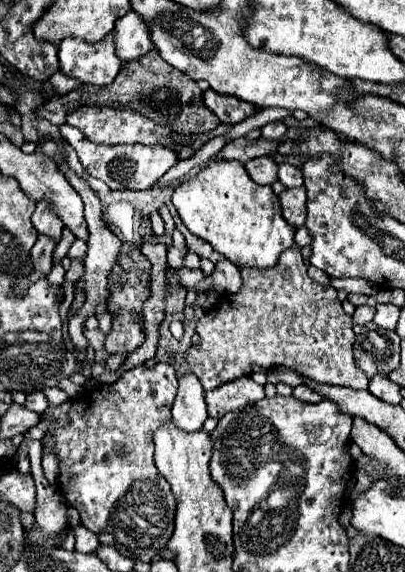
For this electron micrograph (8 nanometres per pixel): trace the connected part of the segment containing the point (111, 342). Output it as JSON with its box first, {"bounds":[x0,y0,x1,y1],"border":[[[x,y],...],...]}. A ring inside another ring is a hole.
{"bounds":[106,250,152,354],"border":[[[130,250],[130,258],[134,266],[130,270],[122,268],[116,264],[112,270],[110,278],[110,298],[108,298],[108,312],[112,314],[112,328],[106,336],[106,350],[108,354],[130,354],[144,342],[144,332],[142,332],[142,306],[150,298],[150,270],[152,264],[150,260],[138,250]]]}

